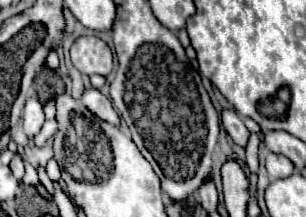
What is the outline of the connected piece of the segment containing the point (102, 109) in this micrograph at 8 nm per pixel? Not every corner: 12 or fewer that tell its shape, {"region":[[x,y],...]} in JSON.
{"region":[[85,89],[83,103],[99,119],[119,125],[119,115],[101,91]]}

